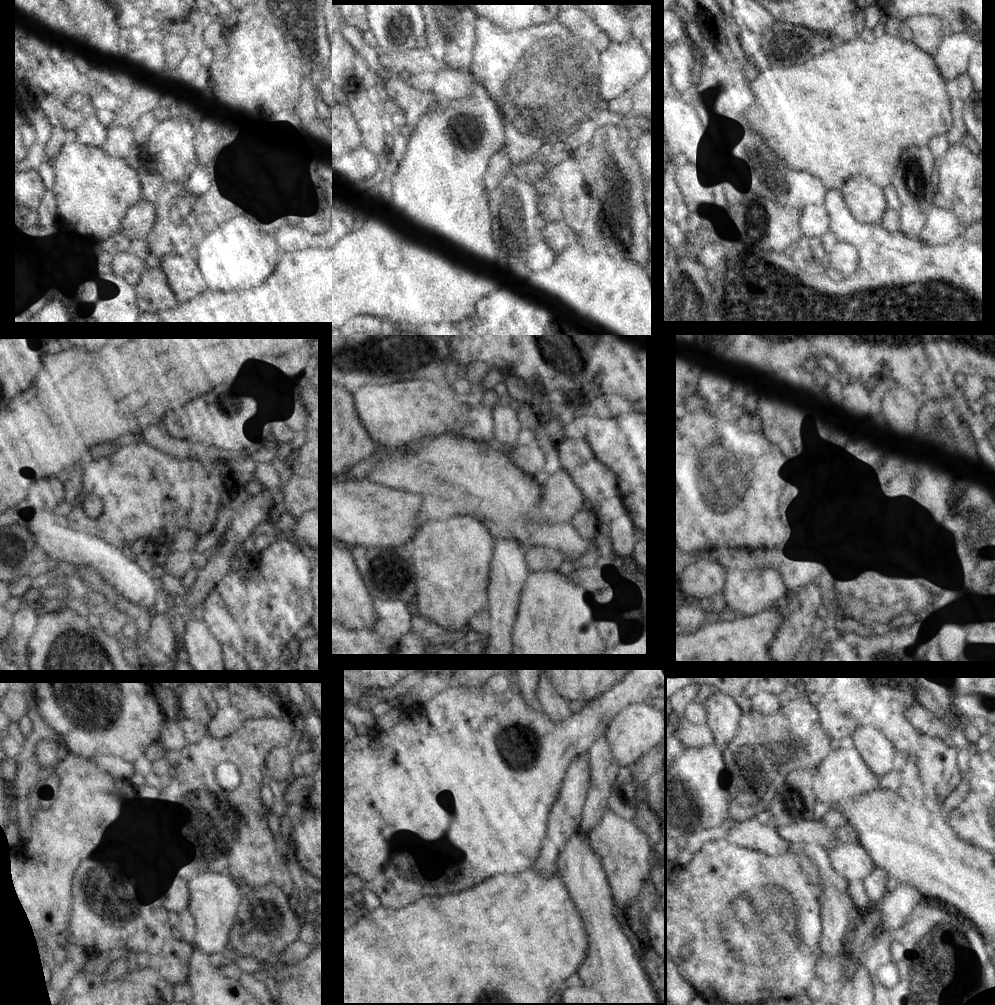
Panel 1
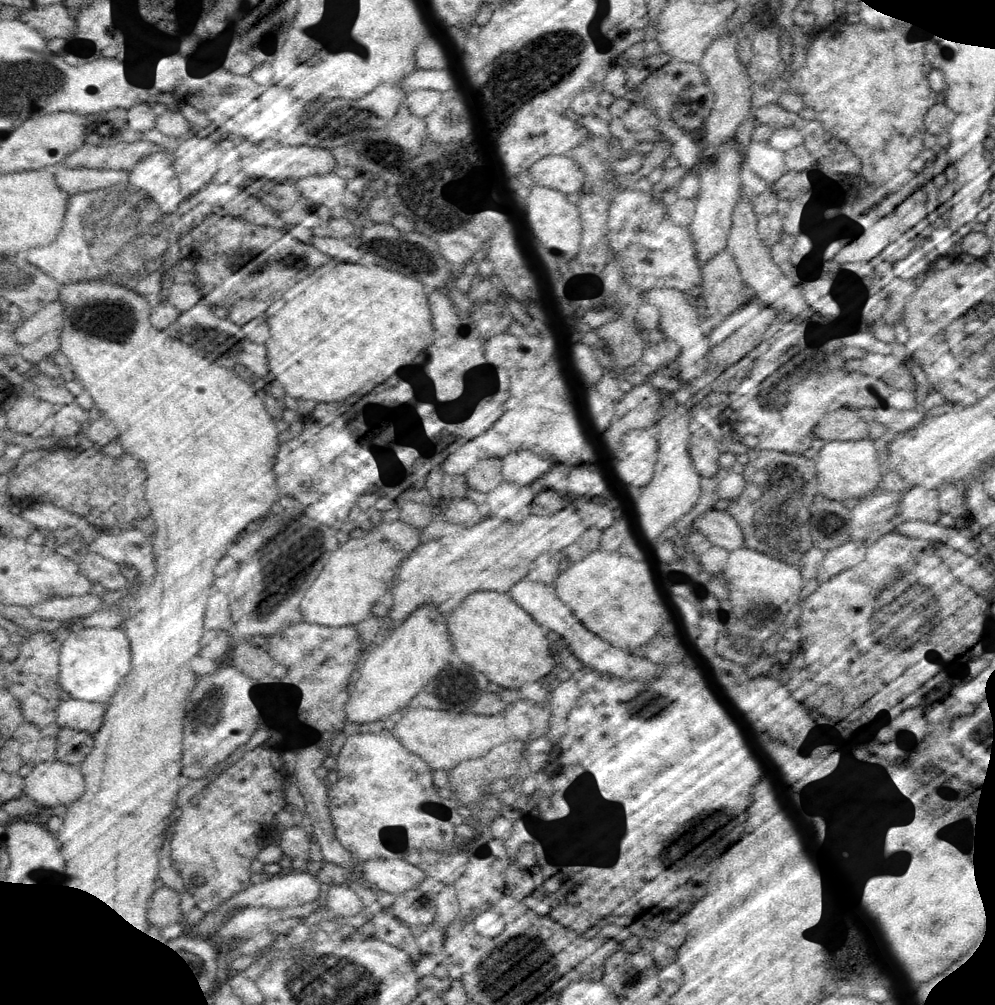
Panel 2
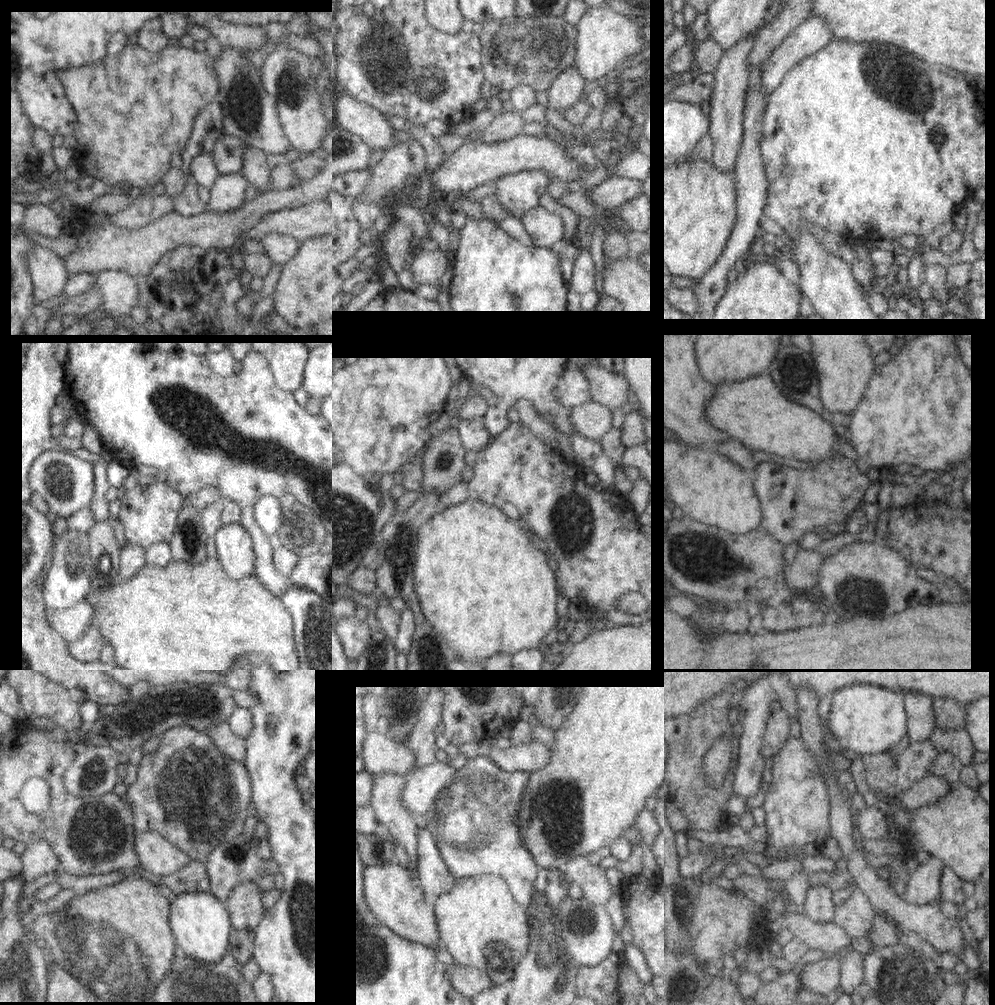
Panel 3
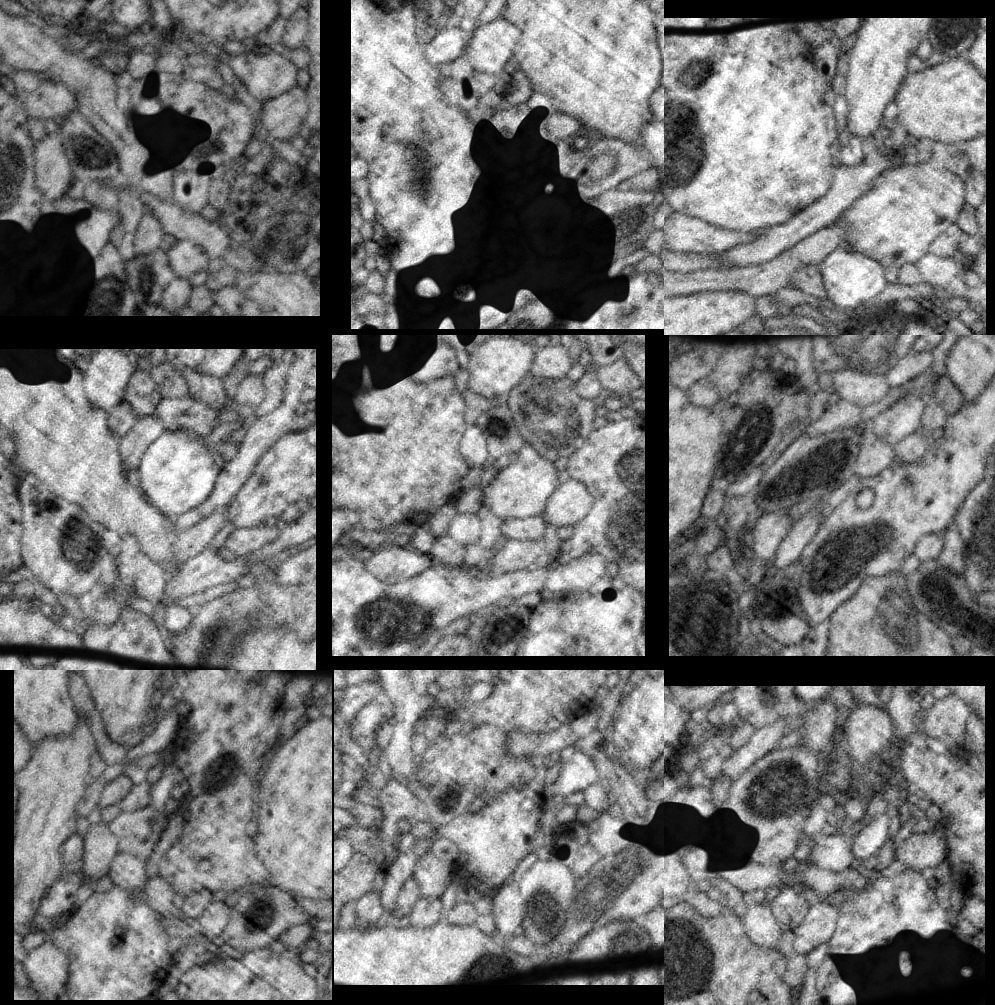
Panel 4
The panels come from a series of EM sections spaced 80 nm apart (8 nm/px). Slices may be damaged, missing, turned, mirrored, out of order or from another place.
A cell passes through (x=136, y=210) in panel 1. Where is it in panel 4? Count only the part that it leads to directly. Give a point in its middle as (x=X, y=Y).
(x=200, y=385)

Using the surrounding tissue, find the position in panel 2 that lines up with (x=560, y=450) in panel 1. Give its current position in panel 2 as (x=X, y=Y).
(x=472, y=487)

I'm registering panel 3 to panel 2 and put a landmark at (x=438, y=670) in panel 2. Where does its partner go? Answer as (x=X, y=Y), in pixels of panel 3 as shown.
(x=782, y=389)

